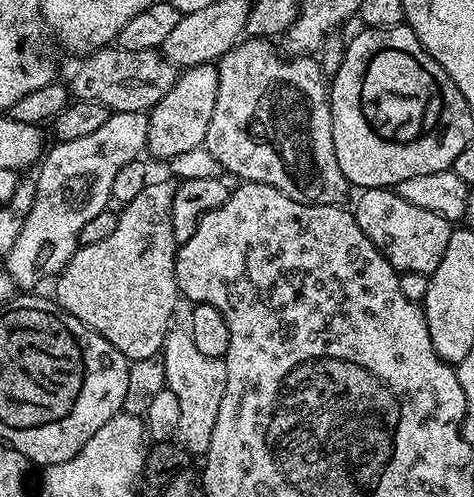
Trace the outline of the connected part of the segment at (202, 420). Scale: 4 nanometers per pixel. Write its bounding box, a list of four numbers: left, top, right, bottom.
[162,329,226,457]

